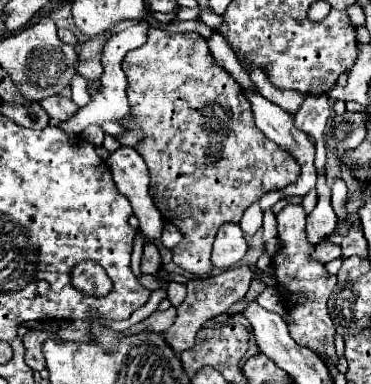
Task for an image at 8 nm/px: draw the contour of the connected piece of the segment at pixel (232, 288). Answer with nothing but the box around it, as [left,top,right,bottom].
[163,265,253,353]

